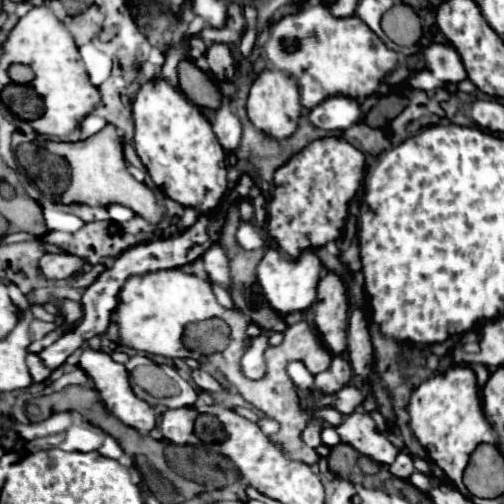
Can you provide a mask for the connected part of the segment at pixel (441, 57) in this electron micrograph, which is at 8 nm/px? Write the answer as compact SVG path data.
M429 44L421 50L421 56L425 58L427 70L433 72L433 76L441 82L461 82L467 78L465 66L459 58L459 54L451 46L443 44Z

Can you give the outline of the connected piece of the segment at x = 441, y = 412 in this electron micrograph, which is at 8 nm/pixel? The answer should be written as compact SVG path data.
M451 366L441 374L431 376L423 384L419 384L409 400L409 426L421 446L429 452L431 460L449 476L449 480L467 496L467 490L461 482L463 470L469 462L471 452L481 442L497 444L497 434L487 422L481 400L475 372L469 366Z

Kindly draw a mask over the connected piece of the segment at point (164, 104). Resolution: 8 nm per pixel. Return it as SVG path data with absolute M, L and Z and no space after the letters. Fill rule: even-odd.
M165 78L145 82L133 100L135 150L153 182L175 202L213 212L227 194L225 152L201 110Z

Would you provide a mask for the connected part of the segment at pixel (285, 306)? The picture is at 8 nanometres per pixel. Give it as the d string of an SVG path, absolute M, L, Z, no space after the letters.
M267 246L263 260L257 266L257 278L263 288L263 294L273 310L277 310L281 316L289 312L303 312L315 302L317 294L317 282L321 272L321 260L313 250L305 250L299 258L289 260L277 246Z

